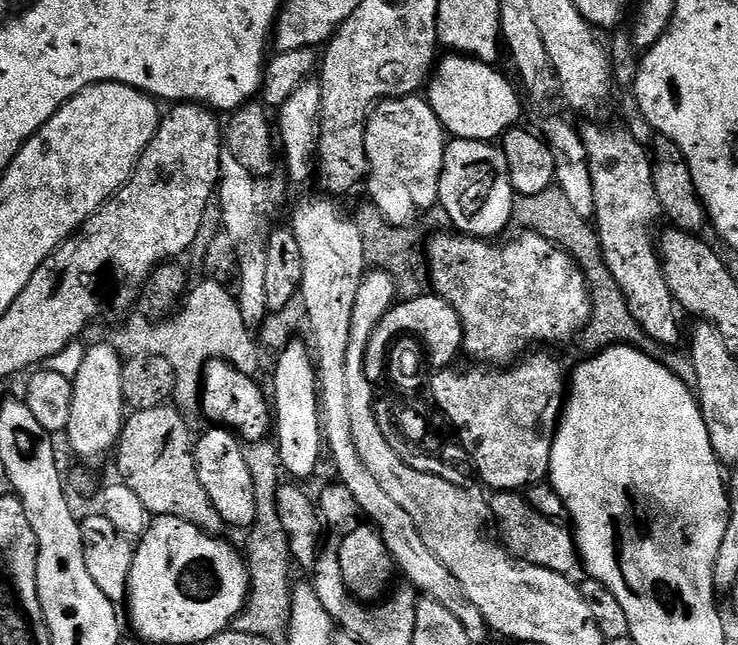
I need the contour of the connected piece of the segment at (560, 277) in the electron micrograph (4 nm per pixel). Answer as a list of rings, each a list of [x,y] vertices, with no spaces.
[[[449,230],[449,231],[450,232],[442,233],[441,236],[434,237],[433,240],[429,242],[428,256],[426,252],[426,276],[427,276],[427,279],[428,279],[428,276],[430,279],[432,279],[431,291],[435,293],[435,295],[441,296],[441,298],[445,300],[447,304],[452,304],[454,306],[456,313],[458,314],[458,318],[460,319],[460,321],[462,322],[462,326],[464,327],[463,351],[465,353],[469,352],[469,354],[472,355],[474,359],[476,359],[473,361],[483,362],[485,365],[488,365],[488,366],[511,365],[513,361],[515,361],[517,358],[523,357],[525,353],[527,353],[529,349],[531,349],[533,346],[552,346],[548,344],[564,344],[567,342],[567,340],[574,339],[575,336],[577,339],[577,337],[579,337],[581,333],[583,333],[584,329],[587,328],[589,322],[592,321],[592,293],[588,291],[588,280],[586,277],[584,277],[584,271],[583,269],[580,268],[579,264],[577,264],[576,259],[572,256],[572,253],[566,251],[565,248],[561,248],[559,244],[556,244],[552,240],[548,240],[547,238],[545,238],[545,236],[538,235],[538,233],[536,232],[529,232],[529,231],[525,231],[523,233],[524,236],[518,237],[517,240],[510,241],[509,244],[494,244],[498,242],[493,242],[491,239],[488,239],[488,238],[457,234],[455,231],[452,231],[452,230]]]

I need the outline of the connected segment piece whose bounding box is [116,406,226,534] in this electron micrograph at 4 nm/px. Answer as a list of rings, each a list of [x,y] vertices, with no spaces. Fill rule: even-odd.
[[[165,406],[154,410],[142,410],[132,412],[125,419],[124,428],[120,431],[118,441],[118,453],[116,464],[120,467],[119,479],[127,483],[130,490],[138,494],[138,498],[145,506],[148,514],[159,514],[161,516],[177,516],[194,526],[198,526],[203,532],[213,534],[223,533],[226,525],[222,514],[214,510],[214,502],[210,502],[210,494],[202,490],[202,482],[198,478],[196,469],[196,453],[194,451],[194,432],[188,429],[185,413],[179,407]]]

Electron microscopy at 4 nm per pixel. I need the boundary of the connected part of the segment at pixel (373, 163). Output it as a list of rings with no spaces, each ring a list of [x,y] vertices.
[[[413,94],[390,100],[381,100],[380,103],[376,105],[375,110],[372,111],[372,115],[368,118],[368,130],[366,132],[366,154],[368,155],[368,177],[366,180],[366,189],[368,188],[369,194],[372,195],[372,200],[370,200],[371,207],[377,208],[377,210],[380,211],[390,223],[398,225],[399,228],[406,228],[415,225],[415,220],[418,219],[423,212],[430,211],[434,206],[436,208],[440,199],[439,186],[443,174],[445,145],[445,128],[440,124],[438,118],[434,114],[434,110],[431,109],[427,99],[425,99],[423,95]]]

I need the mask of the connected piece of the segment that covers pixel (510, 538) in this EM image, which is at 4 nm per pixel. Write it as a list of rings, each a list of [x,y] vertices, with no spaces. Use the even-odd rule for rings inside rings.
[[[496,492],[494,496],[494,524],[500,527],[502,543],[517,560],[538,566],[542,570],[554,570],[554,574],[562,574],[571,577],[572,571],[577,567],[581,567],[580,549],[576,547],[576,538],[571,527],[565,526],[559,520],[551,520],[542,514],[538,514],[538,510],[534,510],[534,506],[530,506],[528,500],[521,495],[520,492]]]

